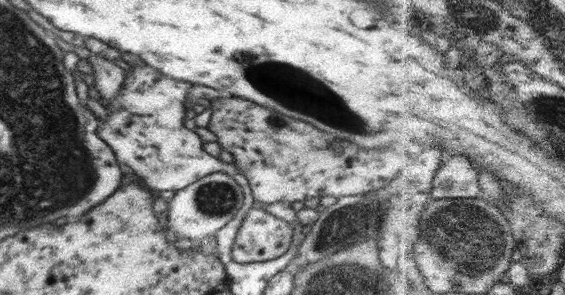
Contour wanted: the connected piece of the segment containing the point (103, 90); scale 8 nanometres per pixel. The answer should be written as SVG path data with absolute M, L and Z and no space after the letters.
M91 53L86 60L93 66L95 77L93 88L104 99L113 100L123 88L127 72L115 65L113 60L104 59L98 54Z

